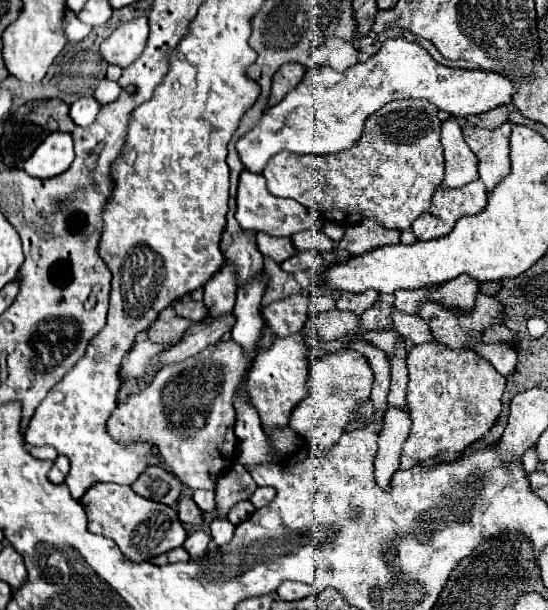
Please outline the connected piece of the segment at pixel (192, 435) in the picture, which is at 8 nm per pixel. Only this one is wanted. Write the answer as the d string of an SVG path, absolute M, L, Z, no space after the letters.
M233 339L219 341L201 351L201 355L159 369L143 391L127 395L125 401L119 401L107 421L107 433L125 445L147 441L159 449L161 461L185 487L215 491L219 475L223 469L231 469L231 457L237 455L237 437L233 431L235 409L231 405L231 391L235 391L235 379L239 379L239 375L243 375L243 351L239 351L239 345Z

